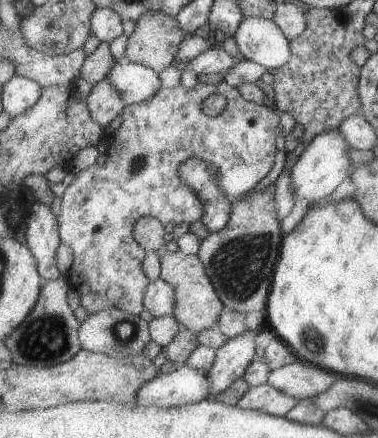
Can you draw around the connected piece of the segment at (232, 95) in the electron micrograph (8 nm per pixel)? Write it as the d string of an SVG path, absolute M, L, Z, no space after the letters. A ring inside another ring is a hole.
M222 81L218 85L204 85L199 83L193 89L188 89L181 84L177 85L175 88L161 88L154 97L147 99L147 102L129 104L123 111L123 121L117 132L114 134L113 143L108 149L108 152L105 153L107 155L107 163L103 166L99 166L97 163L94 163L89 168L80 171L77 175L75 175L75 179L72 184L66 187L65 193L60 200L61 213L59 214L59 221L62 243L73 249L73 259L75 259L75 263L71 265L71 271L66 273L69 281L71 282L72 288L76 289L76 291L80 294L79 306L85 307L90 314L95 314L102 310L118 308L119 310L139 315L141 311L146 310L144 298L146 297L146 290L152 282L145 274L143 266L148 252L138 243L137 240L134 239L134 228L136 227L138 220L142 219L144 216L152 216L159 219L165 225L168 223L193 224L196 221L199 221L199 219L202 220L203 215L206 213L206 204L202 197L198 195L198 192L182 178L181 171L183 165L194 158L208 164L212 168L212 171L218 178L218 187L224 192L227 200L237 203L247 193L254 190L257 183L259 183L259 181L261 181L261 179L263 179L265 175L273 169L273 165L275 165L275 157L277 157L277 150L279 150L277 148L277 137L279 134L280 136L284 136L284 133L279 126L279 115L280 111L276 106L269 108L264 104L251 102L243 97L238 88L231 86L229 83L225 83L225 81ZM217 93L223 95L227 99L228 104L220 115L217 115L217 117L209 117L209 115L205 115L205 113L203 113L203 101L205 101L209 95Z

